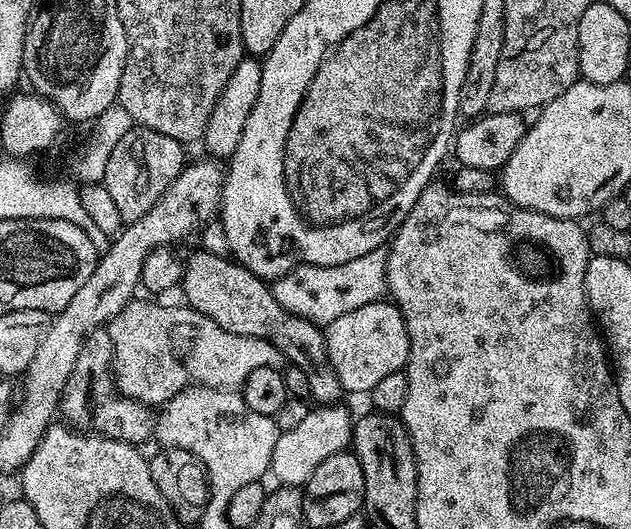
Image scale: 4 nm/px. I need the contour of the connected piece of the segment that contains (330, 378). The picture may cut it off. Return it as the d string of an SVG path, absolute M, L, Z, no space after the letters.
M204 250L187 256L182 281L187 307L198 310L198 314L206 314L206 318L218 322L222 330L230 330L230 334L262 338L270 342L270 346L278 346L285 361L296 364L298 370L303 370L306 378L310 378L310 397L317 405L337 403L342 389L328 361L321 325L311 324L306 318L298 318L298 314L282 310L265 281L246 270L243 264L237 264L235 259L224 256Z

